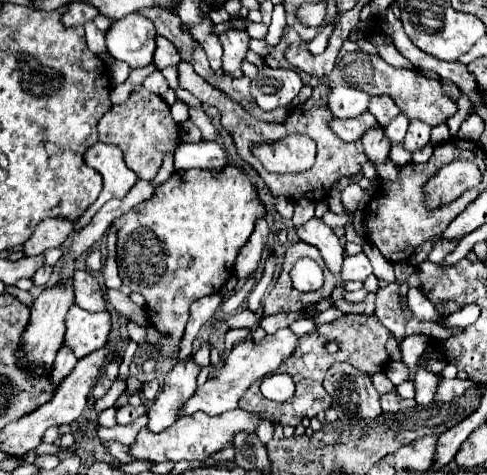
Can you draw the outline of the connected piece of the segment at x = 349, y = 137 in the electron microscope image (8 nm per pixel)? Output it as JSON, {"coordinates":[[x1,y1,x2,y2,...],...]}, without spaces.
{"coordinates":[[361,114,357,118,351,118,351,120,341,120,341,118,333,118,331,122,331,128,333,132,345,140,345,142,355,142,355,140,361,140,363,134,371,128,377,128,377,118,373,118,373,114]]}

